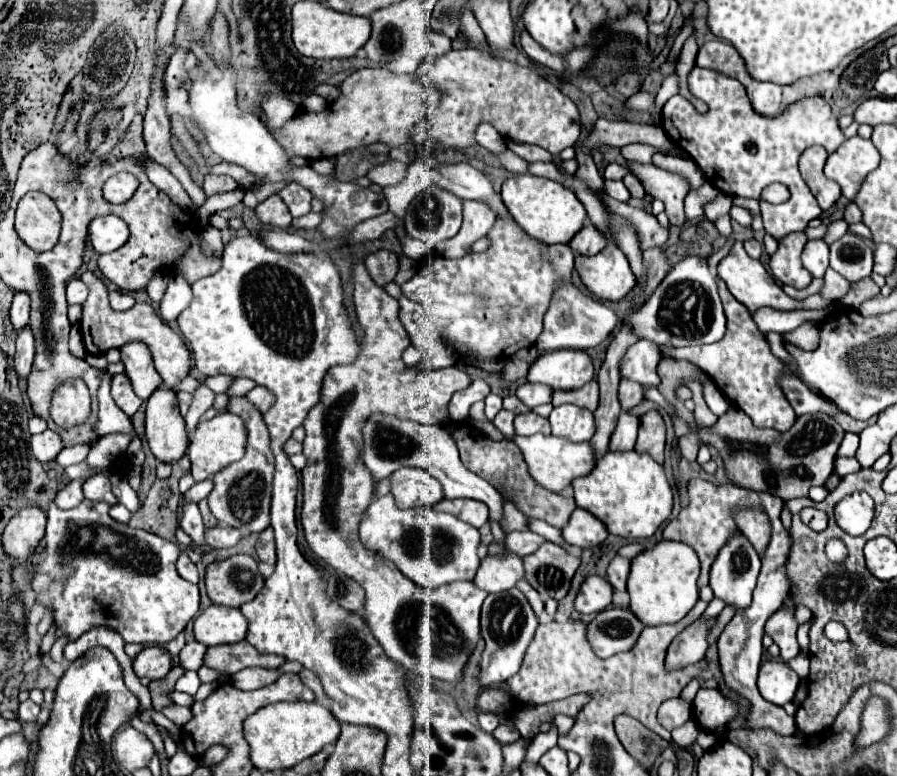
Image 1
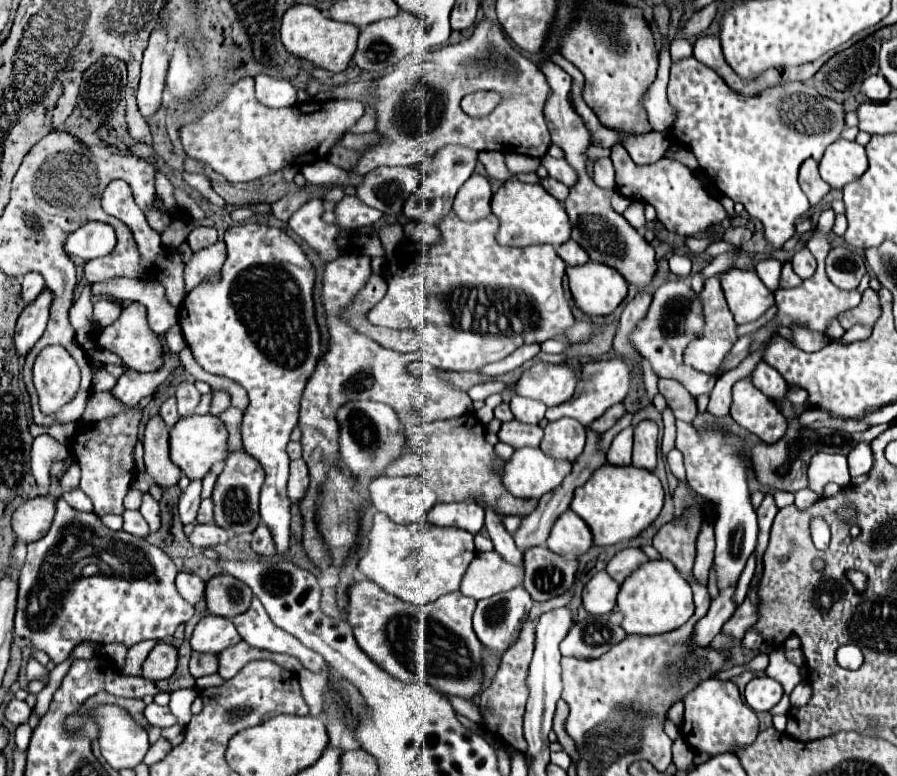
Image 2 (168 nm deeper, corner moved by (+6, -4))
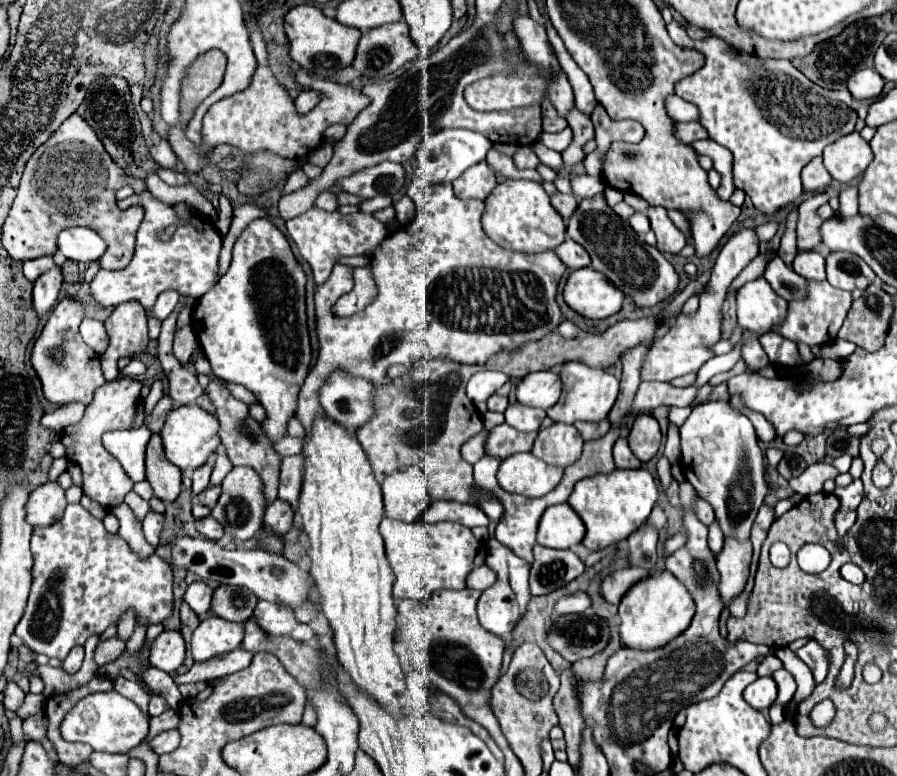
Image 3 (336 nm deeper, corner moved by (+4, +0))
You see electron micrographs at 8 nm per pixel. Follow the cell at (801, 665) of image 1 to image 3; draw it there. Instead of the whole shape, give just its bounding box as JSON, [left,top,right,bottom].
[773,669,797,705]

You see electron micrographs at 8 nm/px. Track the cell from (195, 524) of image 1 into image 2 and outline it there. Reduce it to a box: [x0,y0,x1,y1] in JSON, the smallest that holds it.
[179,481,201,523]

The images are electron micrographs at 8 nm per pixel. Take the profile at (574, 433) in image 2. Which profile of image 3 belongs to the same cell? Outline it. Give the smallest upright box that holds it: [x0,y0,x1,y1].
[531,423,583,467]

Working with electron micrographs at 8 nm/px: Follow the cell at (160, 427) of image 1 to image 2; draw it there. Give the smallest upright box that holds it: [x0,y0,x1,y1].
[143,415,181,489]

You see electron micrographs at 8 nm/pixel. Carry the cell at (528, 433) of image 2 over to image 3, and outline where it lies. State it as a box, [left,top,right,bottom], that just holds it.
[485,423,537,459]

